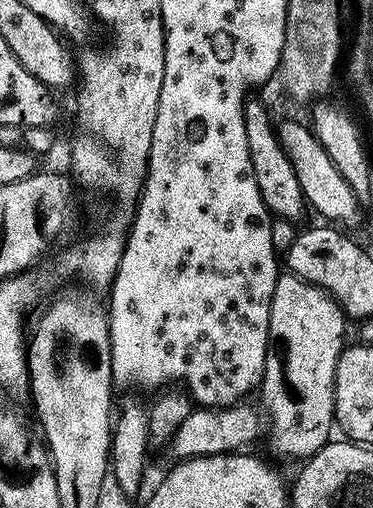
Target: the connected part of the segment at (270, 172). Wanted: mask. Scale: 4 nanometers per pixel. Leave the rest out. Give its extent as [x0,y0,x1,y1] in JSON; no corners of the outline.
[244,99,309,222]

